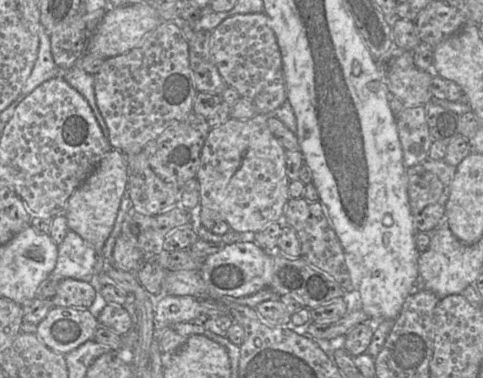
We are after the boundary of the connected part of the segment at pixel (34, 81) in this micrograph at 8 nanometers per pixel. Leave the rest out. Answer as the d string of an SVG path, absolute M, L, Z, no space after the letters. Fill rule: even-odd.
M41 24L39 26L38 34L39 48L37 59L29 77L22 87L20 95L17 97L16 101L19 101L17 104L42 83L60 75L62 76L63 71L57 66L52 57L48 32Z

